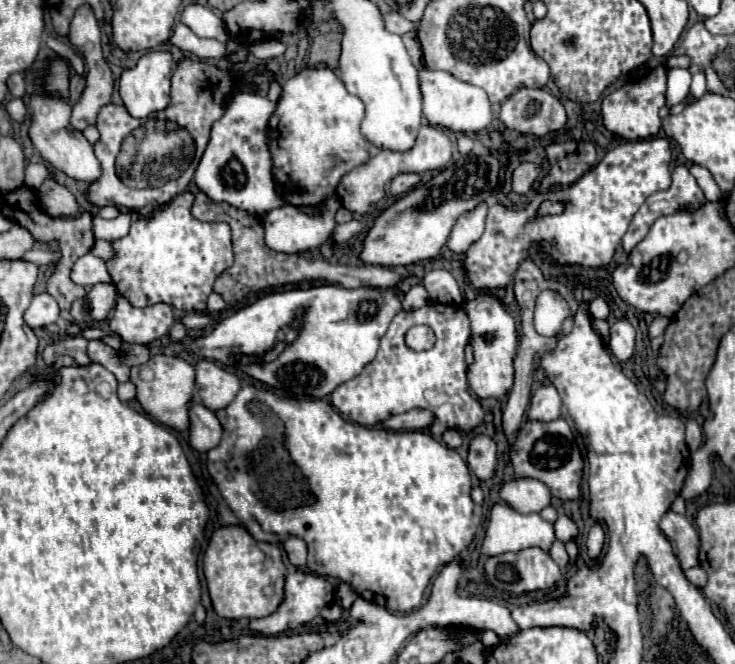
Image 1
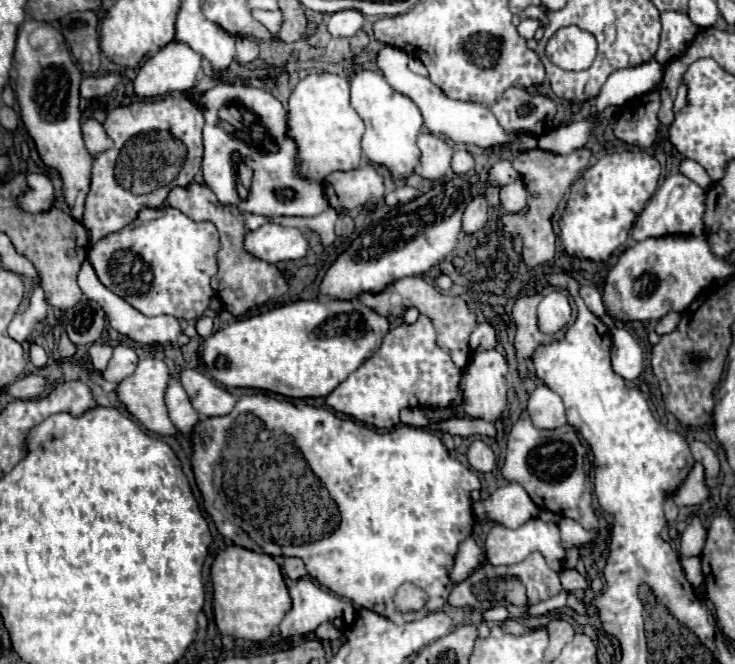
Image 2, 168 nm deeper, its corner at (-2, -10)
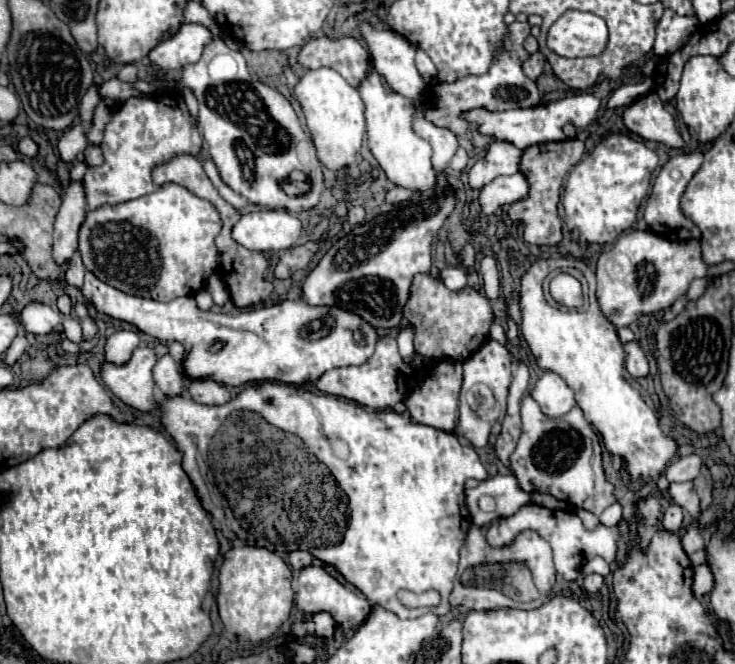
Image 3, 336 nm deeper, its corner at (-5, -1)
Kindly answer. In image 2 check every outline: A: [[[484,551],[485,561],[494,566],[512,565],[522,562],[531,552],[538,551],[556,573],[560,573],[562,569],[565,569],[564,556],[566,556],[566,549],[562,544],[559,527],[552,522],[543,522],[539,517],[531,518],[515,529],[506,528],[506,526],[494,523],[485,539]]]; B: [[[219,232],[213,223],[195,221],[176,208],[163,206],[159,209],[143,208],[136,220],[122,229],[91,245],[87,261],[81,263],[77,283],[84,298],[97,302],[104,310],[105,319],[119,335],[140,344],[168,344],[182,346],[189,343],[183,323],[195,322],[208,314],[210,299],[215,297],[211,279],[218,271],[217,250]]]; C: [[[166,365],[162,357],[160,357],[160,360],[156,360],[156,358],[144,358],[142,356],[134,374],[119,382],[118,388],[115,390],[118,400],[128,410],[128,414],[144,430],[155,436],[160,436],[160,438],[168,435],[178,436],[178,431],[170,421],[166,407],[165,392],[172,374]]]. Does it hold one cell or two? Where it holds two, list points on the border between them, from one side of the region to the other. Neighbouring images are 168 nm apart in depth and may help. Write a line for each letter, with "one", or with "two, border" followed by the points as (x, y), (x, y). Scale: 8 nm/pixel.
A: one
B: two, border (88, 260), (95, 275), (133, 307), (148, 316), (171, 314), (182, 323)
C: one

